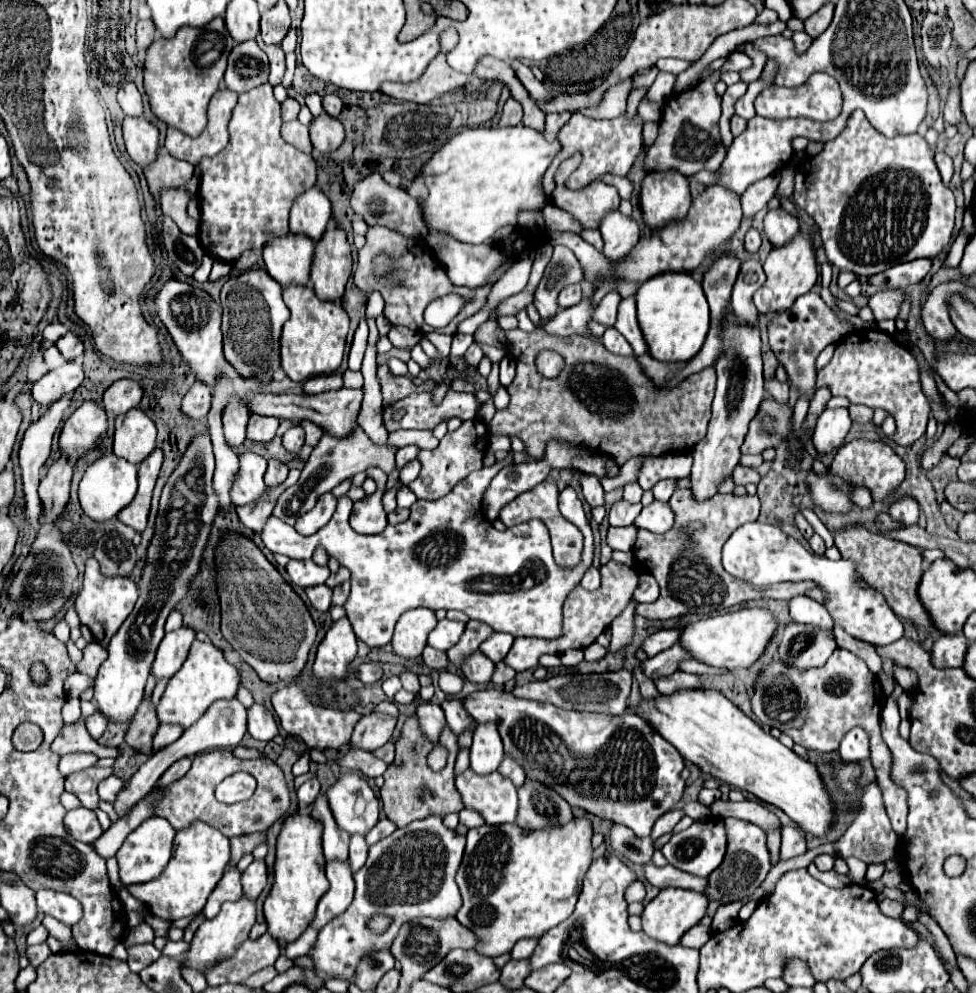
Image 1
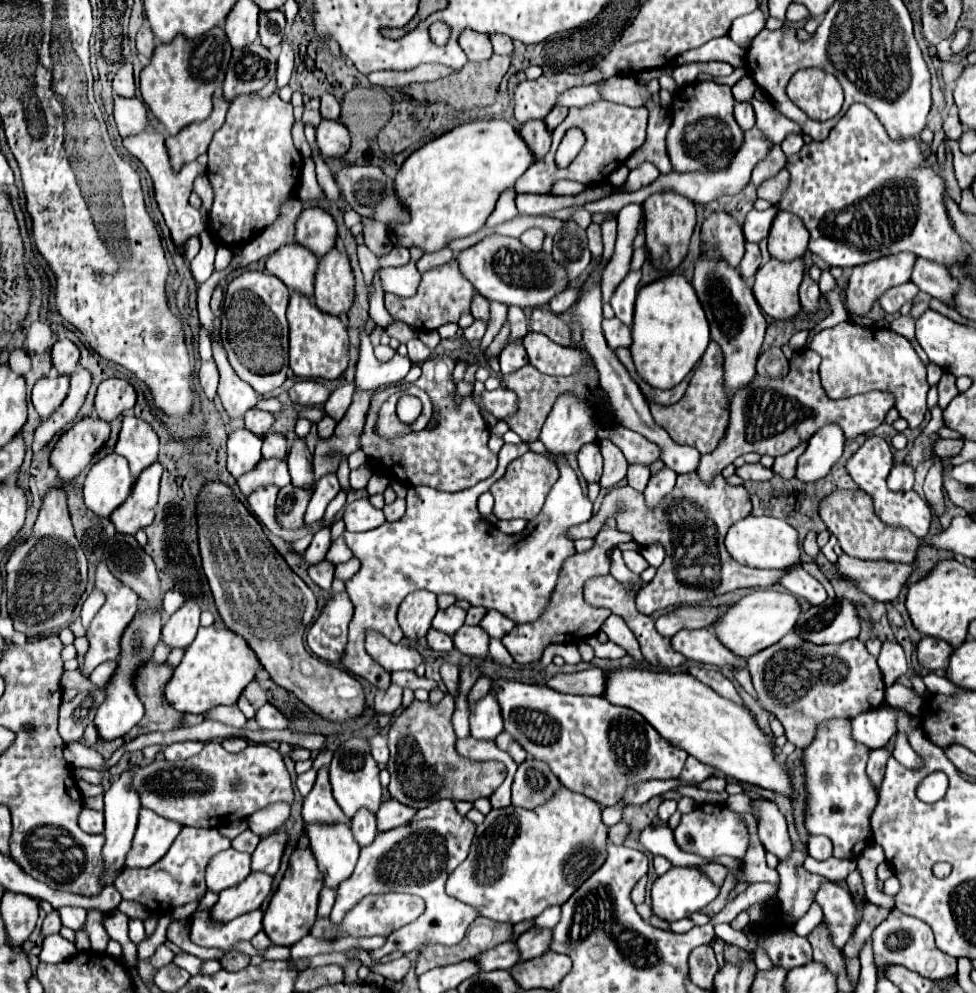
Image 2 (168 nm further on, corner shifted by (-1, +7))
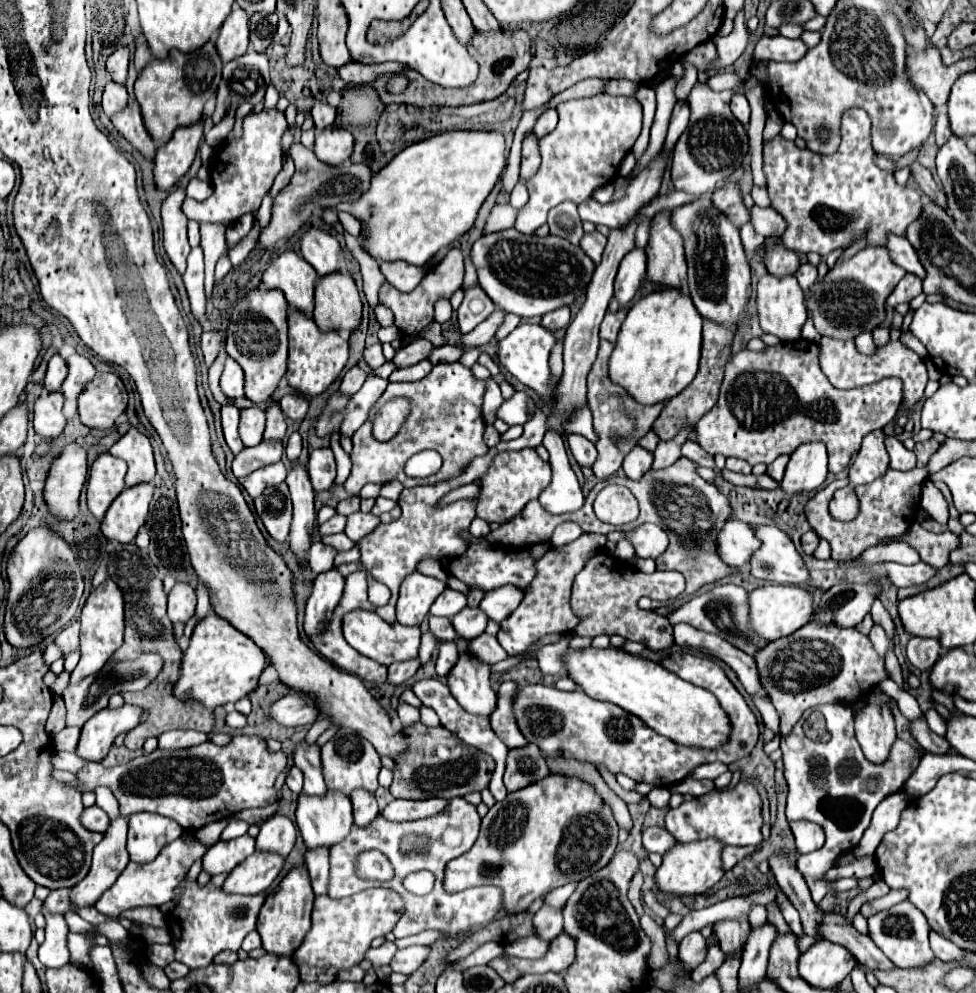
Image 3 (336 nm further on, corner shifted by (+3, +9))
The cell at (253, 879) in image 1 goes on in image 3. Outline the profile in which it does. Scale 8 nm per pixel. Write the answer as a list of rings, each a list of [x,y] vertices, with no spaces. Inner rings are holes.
[[[274,814],[260,826],[260,834],[256,836],[256,850],[272,852],[286,858],[294,846],[294,840],[296,840],[296,826],[292,824],[292,820]]]

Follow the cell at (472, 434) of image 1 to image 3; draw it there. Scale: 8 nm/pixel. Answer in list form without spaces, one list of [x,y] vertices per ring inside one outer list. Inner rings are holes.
[[[458,362],[448,364],[436,364],[428,376],[424,376],[418,382],[400,382],[400,384],[388,384],[376,406],[386,402],[394,396],[408,396],[412,398],[412,416],[404,424],[404,430],[396,434],[392,442],[378,442],[372,438],[372,418],[374,410],[370,410],[370,418],[362,424],[362,428],[352,436],[354,450],[350,454],[352,458],[352,472],[348,480],[344,482],[344,488],[350,494],[358,494],[360,488],[368,482],[384,484],[390,480],[402,482],[406,488],[422,486],[422,484],[438,484],[442,480],[456,478],[464,472],[468,462],[472,462],[478,456],[484,456],[488,452],[488,446],[482,440],[484,434],[484,420],[482,420],[482,396],[484,396],[484,382],[470,376],[470,370],[460,366]],[[420,450],[438,450],[444,464],[440,472],[428,476],[428,478],[410,478],[404,476],[404,464],[410,456],[414,456]]]

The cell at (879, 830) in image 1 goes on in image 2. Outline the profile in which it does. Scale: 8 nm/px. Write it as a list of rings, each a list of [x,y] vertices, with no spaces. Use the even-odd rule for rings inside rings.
[[[876,748],[876,750],[870,750],[870,758],[868,758],[868,776],[870,780],[880,786],[882,778],[884,778],[884,764],[888,762],[888,758],[892,756],[890,750],[886,748]]]

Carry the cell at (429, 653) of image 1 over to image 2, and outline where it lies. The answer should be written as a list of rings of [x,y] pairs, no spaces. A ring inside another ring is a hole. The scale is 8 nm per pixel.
[[[430,628],[426,638],[428,638],[428,646],[434,648],[434,650],[438,650],[438,652],[450,652],[450,650],[454,648],[454,644],[452,644],[452,636],[448,636],[448,634],[440,632],[440,630]]]

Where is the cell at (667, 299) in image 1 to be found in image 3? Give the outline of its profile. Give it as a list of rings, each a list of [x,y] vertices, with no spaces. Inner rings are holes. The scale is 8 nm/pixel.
[[[664,288],[640,298],[630,310],[618,334],[610,358],[610,378],[632,398],[656,404],[674,398],[696,376],[702,346],[702,318],[688,294],[678,288]]]

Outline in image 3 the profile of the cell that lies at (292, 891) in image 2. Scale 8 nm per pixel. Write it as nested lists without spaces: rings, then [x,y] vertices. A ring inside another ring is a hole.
[[[292,868],[280,882],[278,890],[266,896],[266,902],[258,914],[258,934],[262,936],[262,946],[270,954],[288,954],[292,956],[302,944],[306,932],[310,930],[314,892],[310,886],[310,874],[302,868]]]

